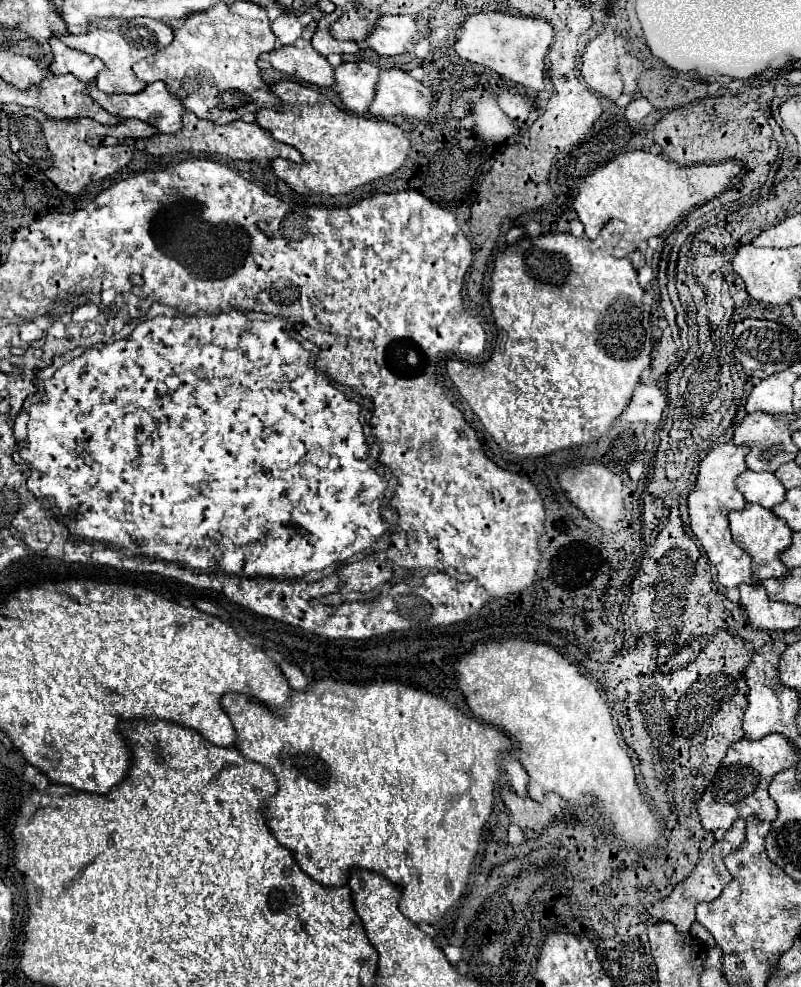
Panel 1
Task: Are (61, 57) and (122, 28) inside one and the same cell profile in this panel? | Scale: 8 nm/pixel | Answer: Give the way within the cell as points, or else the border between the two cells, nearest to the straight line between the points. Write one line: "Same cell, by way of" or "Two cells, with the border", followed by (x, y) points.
Two cells, with the border (57, 35), (64, 45), (78, 51), (83, 51), (88, 55), (99, 57), (104, 62), (104, 70), (101, 70), (96, 75), (95, 80)

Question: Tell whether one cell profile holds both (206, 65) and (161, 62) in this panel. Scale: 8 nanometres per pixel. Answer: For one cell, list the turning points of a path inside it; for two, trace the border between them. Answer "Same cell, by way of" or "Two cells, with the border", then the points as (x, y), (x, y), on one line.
Same cell, by way of (184, 63)

